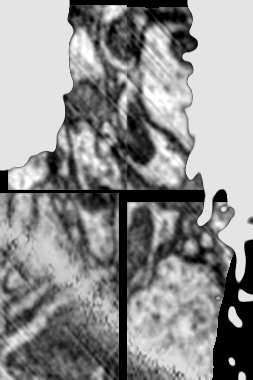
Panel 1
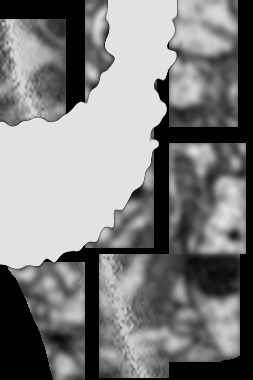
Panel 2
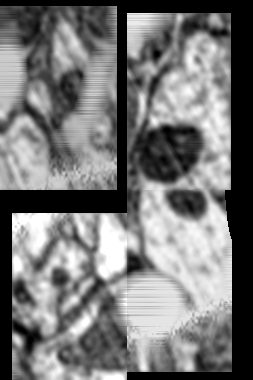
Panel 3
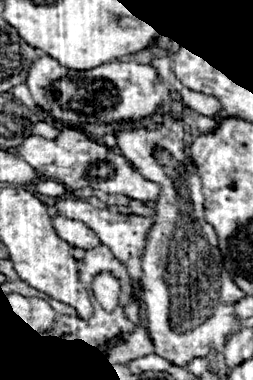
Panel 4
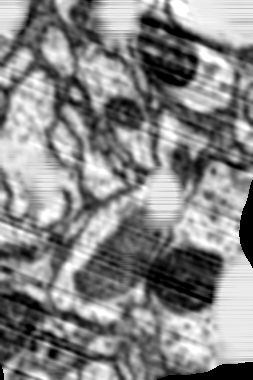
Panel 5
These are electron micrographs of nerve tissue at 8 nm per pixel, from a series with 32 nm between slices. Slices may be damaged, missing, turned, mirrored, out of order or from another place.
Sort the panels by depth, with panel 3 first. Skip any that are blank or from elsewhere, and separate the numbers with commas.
3, 1, 2, 4, 5

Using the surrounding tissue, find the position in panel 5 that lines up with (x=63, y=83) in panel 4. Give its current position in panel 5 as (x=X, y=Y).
(x=157, y=27)

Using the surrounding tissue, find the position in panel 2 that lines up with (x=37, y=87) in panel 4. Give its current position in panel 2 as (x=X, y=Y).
(x=101, y=26)

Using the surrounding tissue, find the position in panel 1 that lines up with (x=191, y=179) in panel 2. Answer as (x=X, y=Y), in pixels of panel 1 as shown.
(x=143, y=247)

